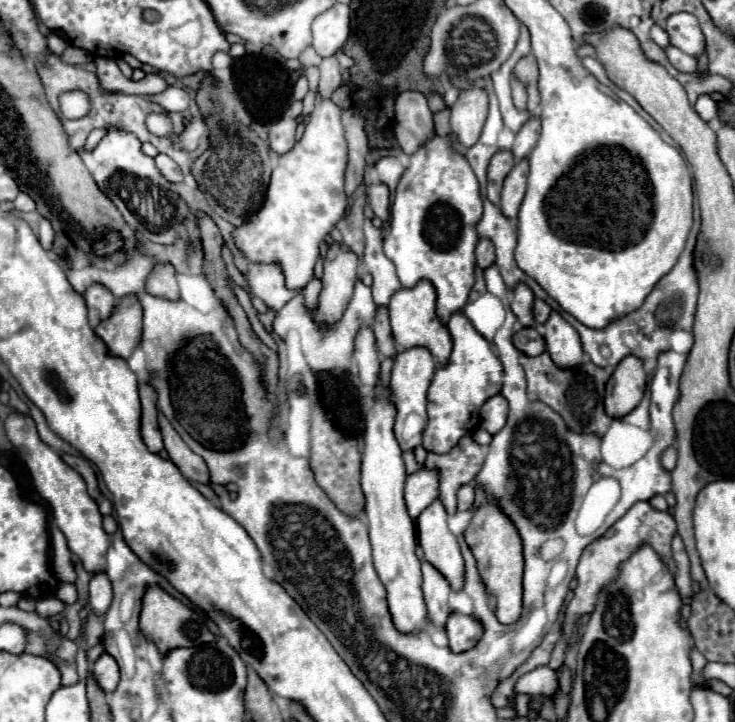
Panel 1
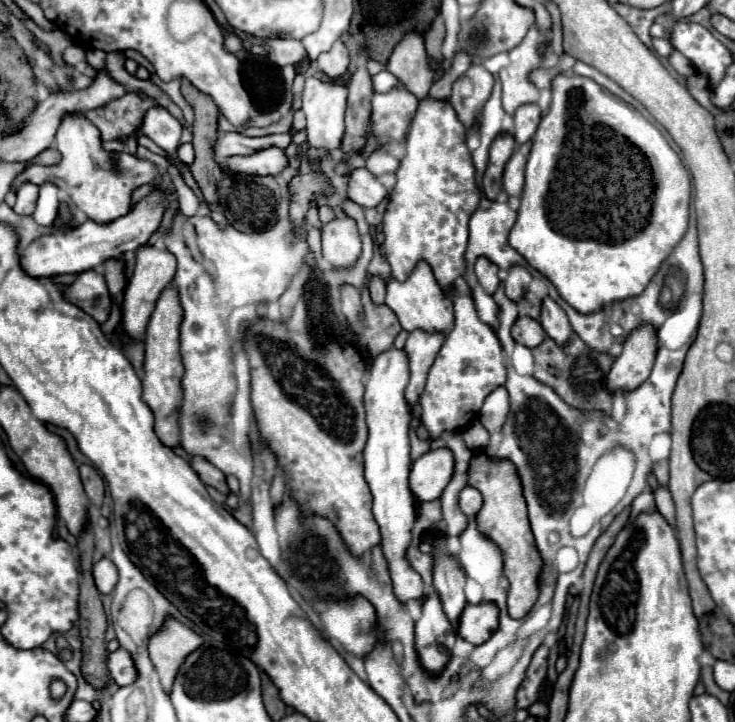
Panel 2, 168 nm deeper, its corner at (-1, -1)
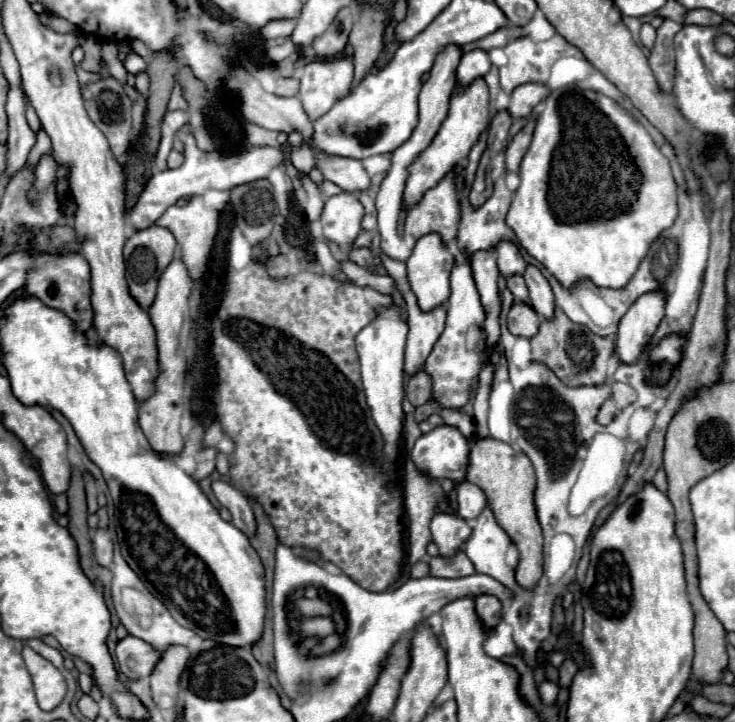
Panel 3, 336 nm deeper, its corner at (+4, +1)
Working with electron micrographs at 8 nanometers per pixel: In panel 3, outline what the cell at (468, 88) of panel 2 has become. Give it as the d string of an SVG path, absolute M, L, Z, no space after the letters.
M472 49L472 51L468 51L468 53L462 55L460 65L458 65L458 69L456 69L456 79L458 79L458 83L468 85L468 83L472 83L476 77L486 75L488 69L490 69L488 53L486 53L484 49Z

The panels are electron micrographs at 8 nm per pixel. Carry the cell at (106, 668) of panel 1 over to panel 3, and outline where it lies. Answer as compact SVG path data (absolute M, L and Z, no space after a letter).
M128 635L122 639L116 647L116 661L118 669L128 677L128 679L140 679L152 673L154 665L160 659L160 651L156 651L150 643Z

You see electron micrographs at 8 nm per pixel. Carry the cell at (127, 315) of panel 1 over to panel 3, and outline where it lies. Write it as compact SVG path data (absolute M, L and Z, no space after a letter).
M150 225L146 229L138 229L124 245L124 259L126 259L126 279L130 285L132 295L136 297L136 301L148 309L156 297L156 285L158 279L162 275L162 271L168 267L168 263L174 259L178 249L178 243L172 235L172 231L168 227L162 225Z

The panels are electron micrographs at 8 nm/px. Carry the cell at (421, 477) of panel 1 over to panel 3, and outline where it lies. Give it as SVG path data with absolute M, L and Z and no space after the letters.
M444 423L416 441L412 461L432 479L446 477L462 483L466 481L470 447L472 441L468 437L464 437L456 427Z

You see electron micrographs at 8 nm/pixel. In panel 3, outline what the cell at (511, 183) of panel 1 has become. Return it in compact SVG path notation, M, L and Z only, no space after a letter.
M528 117L528 123L514 135L512 143L506 149L506 169L508 171L518 171L520 169L520 161L526 155L530 141L532 141L532 133L534 133L534 125L536 125L536 117Z

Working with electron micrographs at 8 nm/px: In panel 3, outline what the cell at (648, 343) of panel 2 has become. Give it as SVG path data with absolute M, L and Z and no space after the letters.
M666 291L644 293L630 305L620 319L616 335L616 353L620 361L634 363L640 357L664 317L664 307Z

